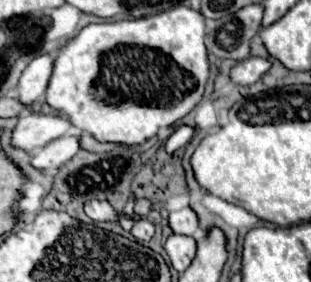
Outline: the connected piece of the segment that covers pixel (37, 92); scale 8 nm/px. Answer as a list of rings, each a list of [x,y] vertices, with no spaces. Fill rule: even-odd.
[[[40,54],[36,56],[28,68],[24,70],[20,82],[18,82],[18,100],[26,106],[32,106],[38,102],[46,88],[48,88],[48,78],[52,76],[52,54]]]

